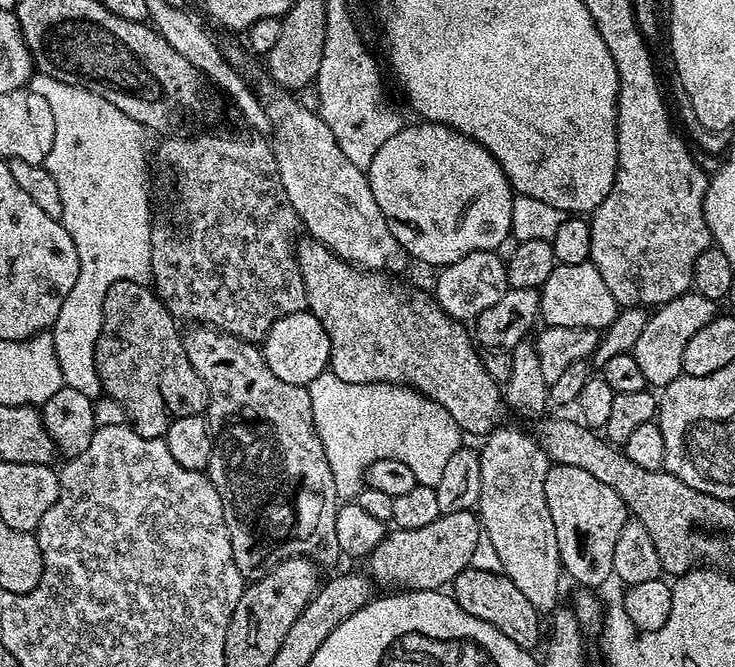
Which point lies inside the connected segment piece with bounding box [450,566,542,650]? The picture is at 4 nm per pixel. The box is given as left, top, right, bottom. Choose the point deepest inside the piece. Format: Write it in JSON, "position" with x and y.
{"position":[491,596]}

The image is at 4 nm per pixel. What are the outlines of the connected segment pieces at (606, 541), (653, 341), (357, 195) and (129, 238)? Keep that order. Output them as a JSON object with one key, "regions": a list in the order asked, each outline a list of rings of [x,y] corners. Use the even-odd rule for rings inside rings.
{"regions":[[[[552,464],[546,474],[546,506],[550,506],[550,518],[554,518],[554,534],[558,534],[560,562],[584,590],[596,590],[599,584],[613,579],[614,546],[617,545],[630,513],[622,498],[598,482],[594,474],[578,470],[578,466]]],[[[695,290],[683,292],[678,298],[659,305],[649,315],[642,335],[638,337],[638,342],[634,342],[631,351],[634,362],[638,362],[649,386],[662,390],[670,382],[674,382],[674,378],[681,376],[684,371],[682,354],[686,354],[686,345],[690,338],[694,338],[694,334],[698,334],[698,330],[702,330],[702,326],[706,326],[706,322],[710,322],[716,315],[717,301],[702,298],[702,294]]],[[[276,94],[263,101],[266,117],[270,120],[270,143],[272,153],[276,155],[276,172],[282,182],[282,190],[286,190],[286,198],[290,206],[294,206],[303,231],[311,239],[322,242],[335,256],[347,260],[349,264],[370,272],[397,274],[410,264],[404,247],[390,234],[387,218],[378,210],[378,202],[374,202],[374,190],[370,190],[370,182],[365,169],[354,166],[346,154],[334,142],[334,134],[326,122],[322,122],[319,112],[296,101],[292,94]]],[[[36,72],[26,85],[31,92],[50,102],[54,114],[54,146],[44,159],[45,168],[58,182],[58,194],[62,197],[60,223],[70,234],[74,250],[78,250],[80,273],[76,288],[66,294],[62,310],[52,324],[50,335],[54,342],[54,354],[58,354],[58,366],[62,370],[64,387],[78,390],[93,398],[101,395],[100,379],[96,373],[96,347],[104,321],[104,296],[114,282],[134,282],[147,285],[152,278],[152,204],[148,201],[148,160],[144,157],[146,130],[134,118],[122,114],[118,106],[106,102],[98,94],[82,86],[70,86],[70,82],[58,82],[46,74]]]]}

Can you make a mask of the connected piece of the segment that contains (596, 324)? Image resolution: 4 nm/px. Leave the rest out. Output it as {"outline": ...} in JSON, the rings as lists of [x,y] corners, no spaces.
{"outline":[[[591,262],[557,264],[540,293],[540,320],[547,326],[568,326],[605,330],[614,322],[618,305],[602,274]]]}

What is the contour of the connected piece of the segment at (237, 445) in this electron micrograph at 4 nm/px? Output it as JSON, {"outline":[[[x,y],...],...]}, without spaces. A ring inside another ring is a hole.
{"outline":[[[192,326],[189,328],[192,329],[189,332],[185,331],[183,333],[186,358],[190,358],[190,366],[194,366],[194,370],[198,370],[198,378],[202,378],[202,382],[208,391],[206,419],[208,431],[212,433],[212,449],[210,450],[206,475],[214,486],[214,490],[218,490],[218,498],[222,498],[222,510],[226,518],[226,530],[230,534],[230,550],[234,550],[234,562],[238,566],[240,573],[243,574],[245,581],[251,582],[262,579],[270,569],[278,566],[282,561],[288,560],[292,556],[304,556],[317,566],[341,563],[340,547],[338,546],[338,538],[334,531],[334,518],[336,517],[336,509],[338,507],[334,474],[330,474],[330,464],[326,462],[326,456],[322,450],[322,442],[318,438],[316,427],[312,421],[312,399],[307,387],[303,384],[282,382],[282,378],[278,378],[270,370],[270,366],[266,366],[263,351],[253,341],[239,340],[236,336],[230,335],[229,332],[219,332],[218,329],[207,326]],[[303,484],[308,487],[308,508],[295,508],[292,505],[292,495]]]}

